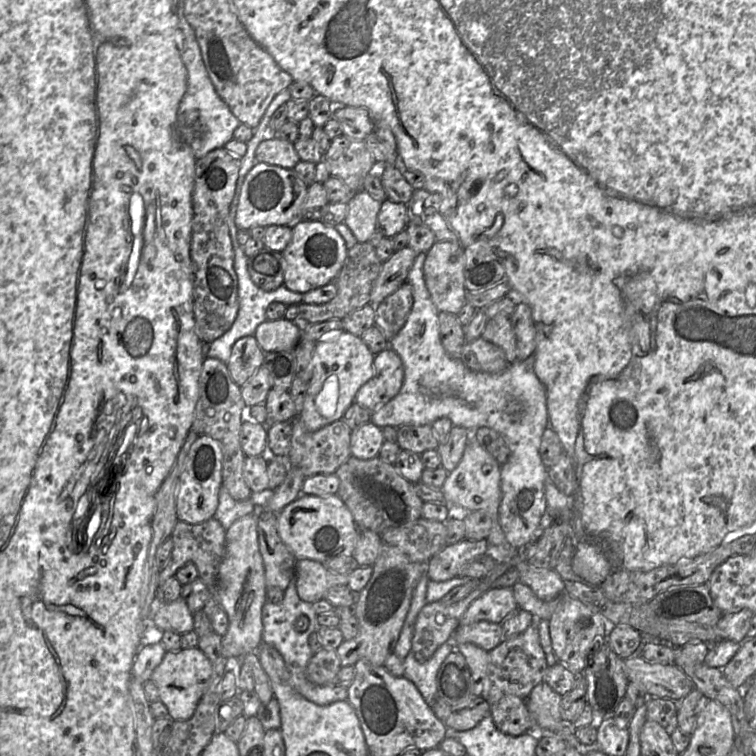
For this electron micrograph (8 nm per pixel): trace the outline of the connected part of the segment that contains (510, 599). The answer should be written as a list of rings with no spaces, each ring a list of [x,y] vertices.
[[[511,587],[490,588],[475,599],[460,620],[460,625],[479,621],[500,623],[518,608]]]

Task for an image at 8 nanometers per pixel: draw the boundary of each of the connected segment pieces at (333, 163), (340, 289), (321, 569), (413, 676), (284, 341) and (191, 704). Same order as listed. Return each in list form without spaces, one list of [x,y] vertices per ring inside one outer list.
[[[341,135],[331,140],[323,160],[330,176],[341,179],[352,192],[362,190],[365,176],[378,164],[367,149],[364,140]]]
[[[357,242],[347,252],[342,269],[334,279],[337,287],[336,296],[324,304],[298,304],[299,317],[311,324],[320,323],[330,319],[343,319],[351,312],[370,303],[370,295],[374,283],[381,271],[383,262],[376,255],[376,248],[369,242]]]
[[[299,559],[295,564],[294,581],[298,596],[303,601],[313,603],[323,599],[331,586],[346,585],[347,576],[329,571],[321,562]]]
[[[452,641],[440,645],[434,654],[426,661],[419,662],[413,653],[403,659],[403,676],[413,682],[427,704],[432,704],[436,697],[437,672],[445,658],[454,650]]]
[[[266,320],[258,325],[254,337],[265,352],[291,350],[301,339],[302,332],[290,320]]]
[[[199,648],[166,651],[162,662],[152,673],[151,679],[159,691],[159,700],[164,703],[173,721],[185,721],[192,717],[208,686],[212,675],[209,658]]]

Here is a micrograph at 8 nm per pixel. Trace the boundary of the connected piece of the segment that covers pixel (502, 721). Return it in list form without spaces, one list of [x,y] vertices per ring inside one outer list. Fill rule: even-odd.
[[[504,696],[497,703],[490,705],[489,716],[496,728],[506,735],[520,736],[533,730],[526,700],[516,696]]]

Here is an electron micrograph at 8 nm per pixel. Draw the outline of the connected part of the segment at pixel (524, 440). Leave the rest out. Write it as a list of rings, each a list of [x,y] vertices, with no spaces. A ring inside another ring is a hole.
[[[426,253],[416,255],[407,277],[412,286],[414,302],[405,325],[390,340],[389,347],[401,358],[404,366],[404,381],[399,393],[371,412],[370,422],[379,426],[432,425],[442,417],[449,418],[453,425],[471,433],[480,427],[489,427],[498,432],[510,449],[508,460],[501,464],[501,503],[498,509],[501,529],[508,543],[516,549],[525,549],[542,535],[541,520],[546,511],[545,484],[548,469],[542,463],[539,447],[544,430],[549,426],[546,390],[535,374],[535,353],[518,360],[498,373],[477,372],[469,369],[458,358],[453,358],[444,349],[440,340],[439,310],[433,303],[424,280]]]

